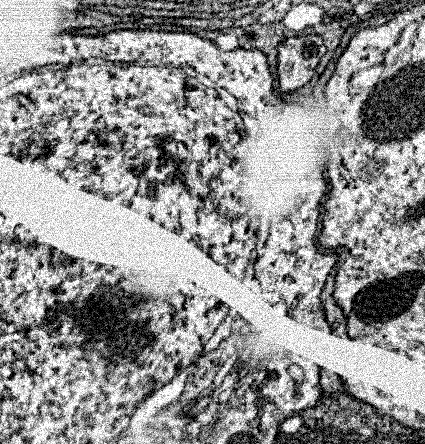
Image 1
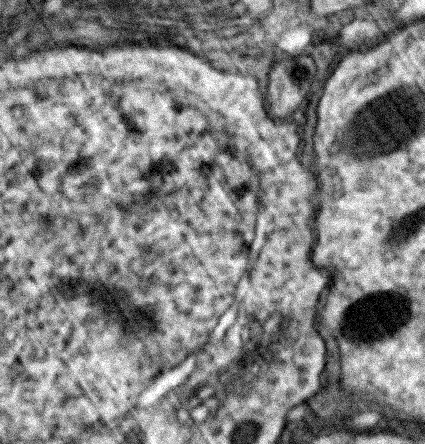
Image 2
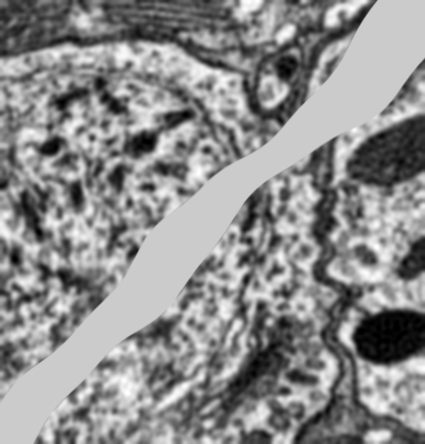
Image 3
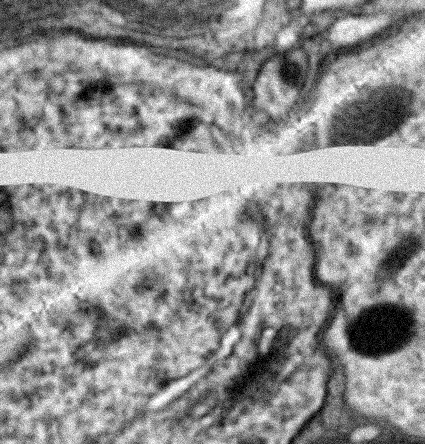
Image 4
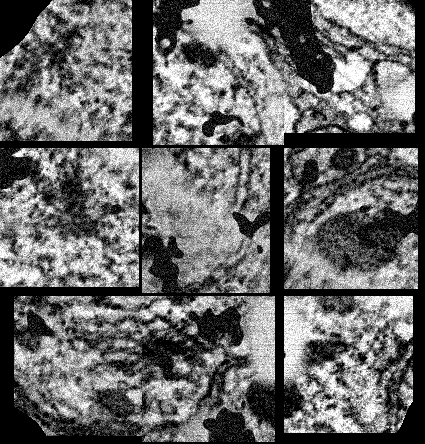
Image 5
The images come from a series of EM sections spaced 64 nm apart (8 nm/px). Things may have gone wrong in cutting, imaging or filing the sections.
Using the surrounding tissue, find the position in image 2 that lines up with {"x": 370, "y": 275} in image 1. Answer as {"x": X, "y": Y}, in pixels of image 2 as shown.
{"x": 364, "y": 288}

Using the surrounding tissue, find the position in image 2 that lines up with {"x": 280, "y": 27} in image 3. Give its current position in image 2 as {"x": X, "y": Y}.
{"x": 289, "y": 36}

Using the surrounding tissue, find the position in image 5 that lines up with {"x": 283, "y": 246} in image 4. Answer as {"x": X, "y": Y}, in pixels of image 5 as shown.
{"x": 252, "y": 270}

